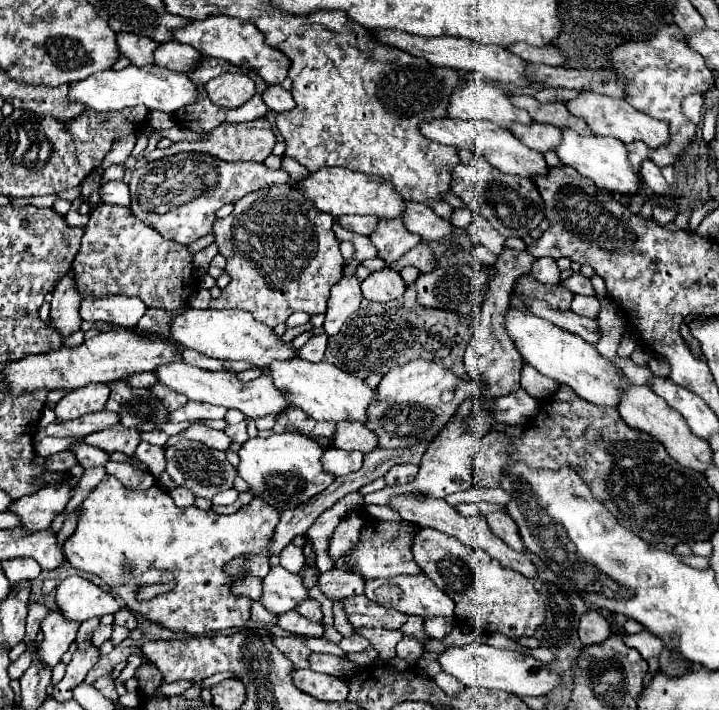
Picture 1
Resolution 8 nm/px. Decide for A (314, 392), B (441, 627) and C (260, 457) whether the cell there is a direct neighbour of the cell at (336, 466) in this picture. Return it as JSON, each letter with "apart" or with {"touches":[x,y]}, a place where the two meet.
{"A":"apart","B":"apart","C":{"touches":[324,467]}}

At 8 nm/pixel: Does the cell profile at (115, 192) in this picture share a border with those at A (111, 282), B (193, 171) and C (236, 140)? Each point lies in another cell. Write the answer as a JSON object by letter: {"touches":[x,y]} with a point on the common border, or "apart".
{"A":{"touches":[114,204]},"B":{"touches":[129,195]},"C":"apart"}

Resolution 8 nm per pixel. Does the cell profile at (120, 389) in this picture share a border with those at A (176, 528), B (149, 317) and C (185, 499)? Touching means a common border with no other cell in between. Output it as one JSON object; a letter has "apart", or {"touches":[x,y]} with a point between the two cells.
{"A":"apart","B":"apart","C":"apart"}

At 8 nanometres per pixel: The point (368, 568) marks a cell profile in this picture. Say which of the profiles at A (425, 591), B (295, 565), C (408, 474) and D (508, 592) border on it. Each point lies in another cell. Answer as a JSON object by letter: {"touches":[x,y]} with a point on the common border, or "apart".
{"A":{"touches":[393,576]},"B":"apart","C":"apart","D":{"touches":[412,552]}}

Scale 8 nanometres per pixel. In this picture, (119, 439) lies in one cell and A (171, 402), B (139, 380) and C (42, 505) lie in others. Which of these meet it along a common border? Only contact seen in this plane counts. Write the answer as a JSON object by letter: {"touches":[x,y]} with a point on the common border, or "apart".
{"A":"apart","B":"apart","C":"apart"}

